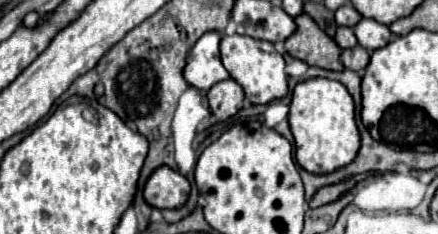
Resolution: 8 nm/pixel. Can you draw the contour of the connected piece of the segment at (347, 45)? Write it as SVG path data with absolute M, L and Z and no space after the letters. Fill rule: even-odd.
M339 27L337 35L335 35L335 41L341 49L353 49L357 45L357 37L355 37L353 29L349 29L349 27Z

